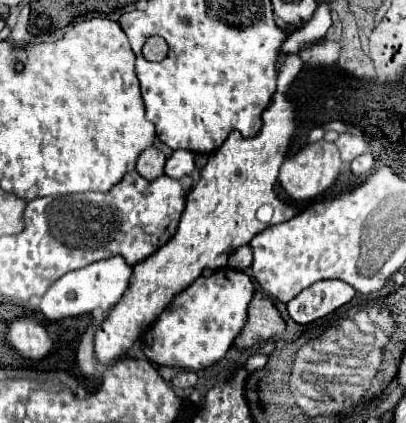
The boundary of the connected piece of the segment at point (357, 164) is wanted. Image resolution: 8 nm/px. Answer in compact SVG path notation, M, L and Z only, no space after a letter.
M366 152L366 154L358 156L358 158L354 158L350 166L352 166L352 172L354 172L356 176L360 176L360 174L366 174L366 172L372 168L372 164L374 164L374 158L372 158L370 152Z

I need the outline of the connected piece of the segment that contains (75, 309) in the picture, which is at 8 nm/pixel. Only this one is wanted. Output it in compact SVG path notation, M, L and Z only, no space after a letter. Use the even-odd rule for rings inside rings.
M120 254L112 256L112 258L92 262L90 266L80 268L80 270L72 270L68 274L64 274L62 278L58 278L54 284L50 284L48 292L40 300L40 310L50 320L88 314L94 308L102 308L104 312L108 312L124 296L124 292L128 290L132 274L134 274L134 266L130 266L124 260L124 256L120 256ZM56 304L66 304L66 306L58 308Z

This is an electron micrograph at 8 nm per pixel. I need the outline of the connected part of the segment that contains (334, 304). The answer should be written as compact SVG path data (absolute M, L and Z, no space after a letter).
M322 280L308 286L294 300L290 300L288 314L294 322L308 324L350 302L354 294L356 290L342 280Z

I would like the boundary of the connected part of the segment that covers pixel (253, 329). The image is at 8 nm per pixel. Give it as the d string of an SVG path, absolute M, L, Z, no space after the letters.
M258 290L248 310L248 324L244 326L244 332L240 332L240 336L234 340L234 346L244 350L248 346L258 344L258 340L268 340L282 334L284 330L286 322L280 316L278 308L270 300L270 296Z

